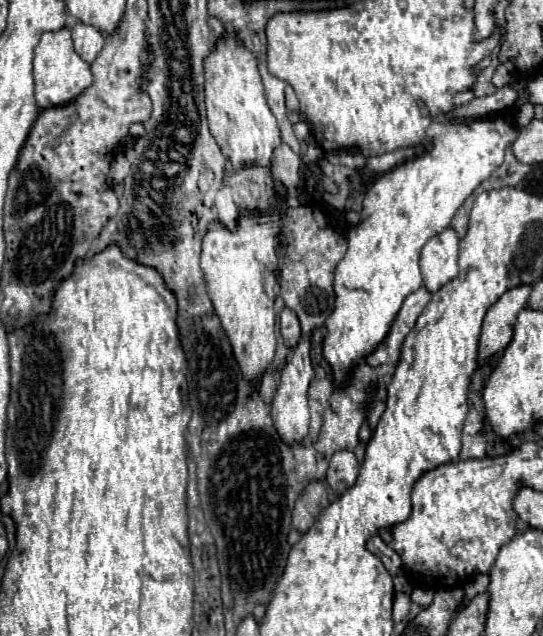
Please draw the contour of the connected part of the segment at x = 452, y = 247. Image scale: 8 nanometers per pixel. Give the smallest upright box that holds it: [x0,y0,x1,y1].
[420,228,458,290]

